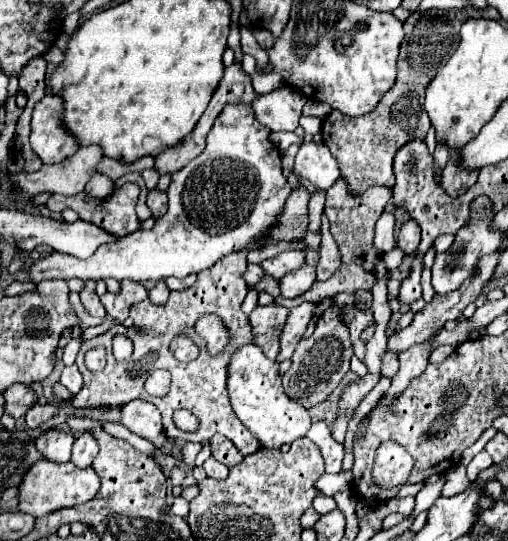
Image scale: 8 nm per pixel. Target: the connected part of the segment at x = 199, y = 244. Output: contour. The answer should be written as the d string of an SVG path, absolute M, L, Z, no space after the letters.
M227 104L207 136L205 150L193 162L189 162L183 170L179 170L171 176L171 184L167 188L167 196L171 198L169 208L155 222L155 226L151 230L137 230L129 236L123 236L115 244L101 246L87 260L79 260L75 256L67 256L67 254L59 254L59 252L55 252L47 258L41 258L35 262L35 266L29 272L33 282L39 284L41 280L55 280L55 278L61 278L61 280L67 280L67 278L125 280L125 278L129 278L129 280L137 280L137 282L147 282L147 280L157 282L157 280L165 280L169 276L185 278L191 272L211 268L225 254L243 250L251 242L257 242L273 228L273 224L277 222L277 214L281 214L283 204L285 204L287 196L291 194L291 186L289 186L287 178L281 174L279 148L275 148L269 134L271 134L271 130L257 122L253 108L249 104Z

